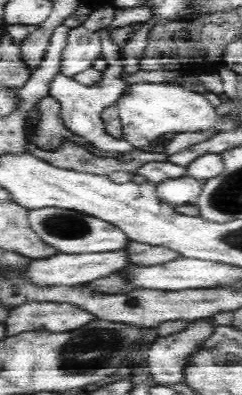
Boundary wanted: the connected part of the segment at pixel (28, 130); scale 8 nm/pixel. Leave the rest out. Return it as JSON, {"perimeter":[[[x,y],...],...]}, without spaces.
{"perimeter":[[[51,96],[42,97],[35,105],[33,108],[37,111],[37,117],[33,119],[33,125],[26,124],[25,121],[24,128],[25,135],[29,135],[30,144],[33,146],[45,152],[54,152],[65,142],[73,142],[95,157],[113,160],[120,160],[123,157],[123,151],[103,151],[66,127],[59,114],[62,111],[60,103]]]}

